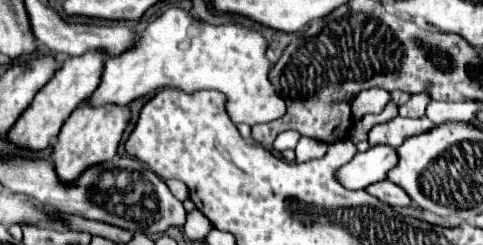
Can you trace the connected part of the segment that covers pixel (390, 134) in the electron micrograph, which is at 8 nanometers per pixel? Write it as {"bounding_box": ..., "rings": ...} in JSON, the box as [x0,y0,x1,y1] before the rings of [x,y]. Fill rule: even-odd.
{"bounding_box":[368,116,434,148],"rings":[[[396,116],[386,124],[378,124],[368,132],[368,142],[370,146],[386,144],[392,148],[398,148],[408,136],[424,134],[434,128],[434,122],[430,122],[426,116],[422,118],[402,118]]]}

